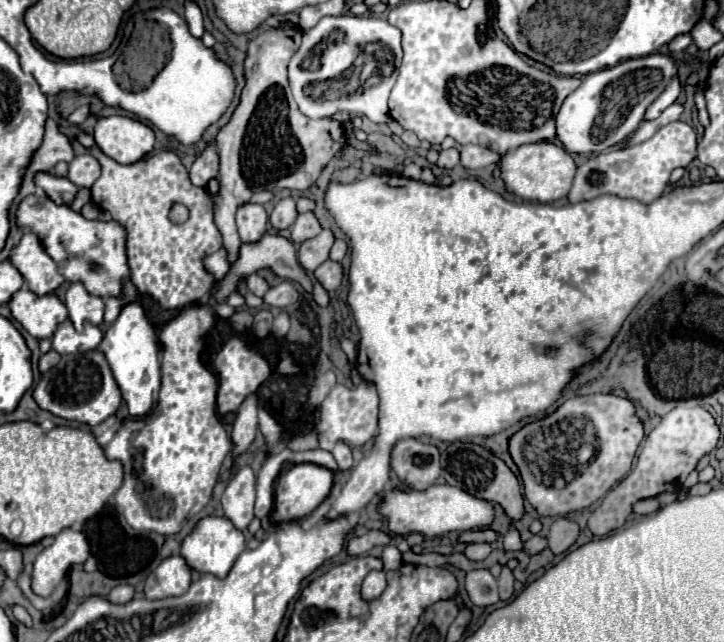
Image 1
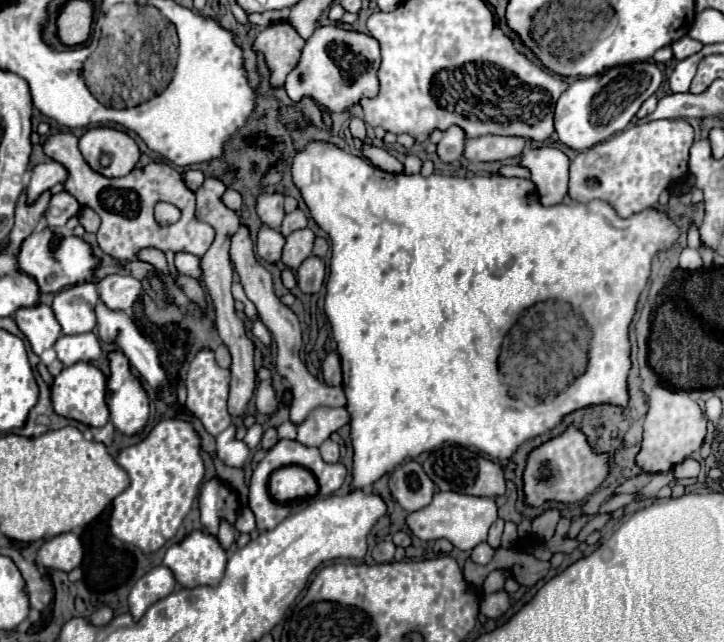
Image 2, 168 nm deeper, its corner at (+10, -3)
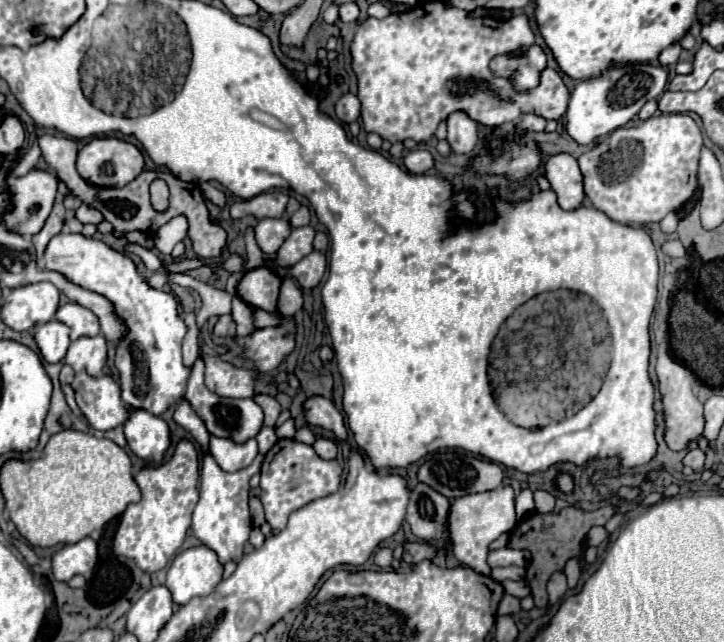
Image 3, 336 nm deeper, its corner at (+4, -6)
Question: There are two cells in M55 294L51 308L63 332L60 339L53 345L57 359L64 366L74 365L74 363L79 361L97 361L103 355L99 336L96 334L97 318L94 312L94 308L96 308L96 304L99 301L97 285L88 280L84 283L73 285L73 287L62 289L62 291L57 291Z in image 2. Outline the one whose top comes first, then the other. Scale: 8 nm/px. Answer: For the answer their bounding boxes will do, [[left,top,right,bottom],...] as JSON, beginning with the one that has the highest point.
[[51,280,99,335],[53,331,102,366]]

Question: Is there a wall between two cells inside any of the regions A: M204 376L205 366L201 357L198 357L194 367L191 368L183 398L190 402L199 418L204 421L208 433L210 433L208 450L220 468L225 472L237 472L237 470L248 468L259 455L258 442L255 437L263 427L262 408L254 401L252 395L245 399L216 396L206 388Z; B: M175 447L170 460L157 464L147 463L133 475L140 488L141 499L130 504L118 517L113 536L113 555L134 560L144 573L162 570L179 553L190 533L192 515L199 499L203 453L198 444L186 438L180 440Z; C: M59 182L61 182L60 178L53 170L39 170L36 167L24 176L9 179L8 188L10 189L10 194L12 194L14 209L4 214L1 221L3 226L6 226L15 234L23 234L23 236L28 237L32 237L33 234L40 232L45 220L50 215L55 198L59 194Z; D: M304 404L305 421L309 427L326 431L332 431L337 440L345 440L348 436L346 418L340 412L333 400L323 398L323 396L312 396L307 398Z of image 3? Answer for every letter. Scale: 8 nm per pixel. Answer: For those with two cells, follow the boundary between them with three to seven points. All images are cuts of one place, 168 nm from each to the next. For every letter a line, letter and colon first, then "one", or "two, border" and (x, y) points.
A: two, border (210, 434), (230, 437), (235, 441), (244, 441), (249, 437), (254, 438)
B: one
C: one
D: one

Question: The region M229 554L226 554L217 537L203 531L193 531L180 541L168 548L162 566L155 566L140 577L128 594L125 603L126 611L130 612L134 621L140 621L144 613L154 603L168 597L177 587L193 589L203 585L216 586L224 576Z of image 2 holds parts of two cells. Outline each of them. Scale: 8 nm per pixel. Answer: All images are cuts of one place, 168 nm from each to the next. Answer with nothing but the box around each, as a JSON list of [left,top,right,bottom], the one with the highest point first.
[[163,531,229,589],[125,566,177,622]]

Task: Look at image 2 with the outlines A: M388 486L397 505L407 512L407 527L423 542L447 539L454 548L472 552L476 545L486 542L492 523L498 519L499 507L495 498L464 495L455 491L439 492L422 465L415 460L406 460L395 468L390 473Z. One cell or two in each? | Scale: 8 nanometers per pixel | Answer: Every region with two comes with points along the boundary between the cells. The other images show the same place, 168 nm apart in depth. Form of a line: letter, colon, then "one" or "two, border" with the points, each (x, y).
A: two, border (437, 490), (426, 506), (407, 513)

